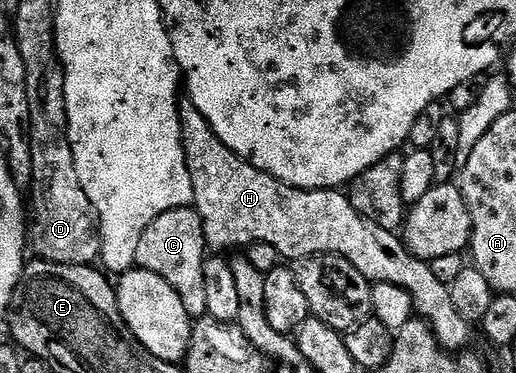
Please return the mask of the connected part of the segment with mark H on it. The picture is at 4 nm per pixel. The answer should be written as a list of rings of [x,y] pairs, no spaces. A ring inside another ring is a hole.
[[[184,99],[179,105],[179,121],[181,122],[181,134],[183,135],[183,149],[185,150],[185,162],[189,166],[189,178],[193,182],[193,205],[203,223],[203,233],[207,239],[207,247],[212,253],[226,253],[226,248],[231,250],[246,249],[249,244],[265,242],[277,250],[280,257],[298,262],[306,256],[344,256],[366,280],[375,284],[396,284],[401,286],[415,303],[416,313],[426,320],[427,325],[433,330],[437,342],[448,352],[455,354],[466,349],[472,342],[472,321],[461,318],[457,314],[457,306],[453,306],[451,289],[448,285],[433,274],[430,263],[426,260],[418,260],[411,253],[406,243],[395,232],[385,230],[373,222],[369,222],[351,205],[350,199],[342,191],[328,190],[325,188],[294,188],[261,170],[257,170],[249,162],[245,162],[205,122],[201,110],[193,106],[193,102]]]

